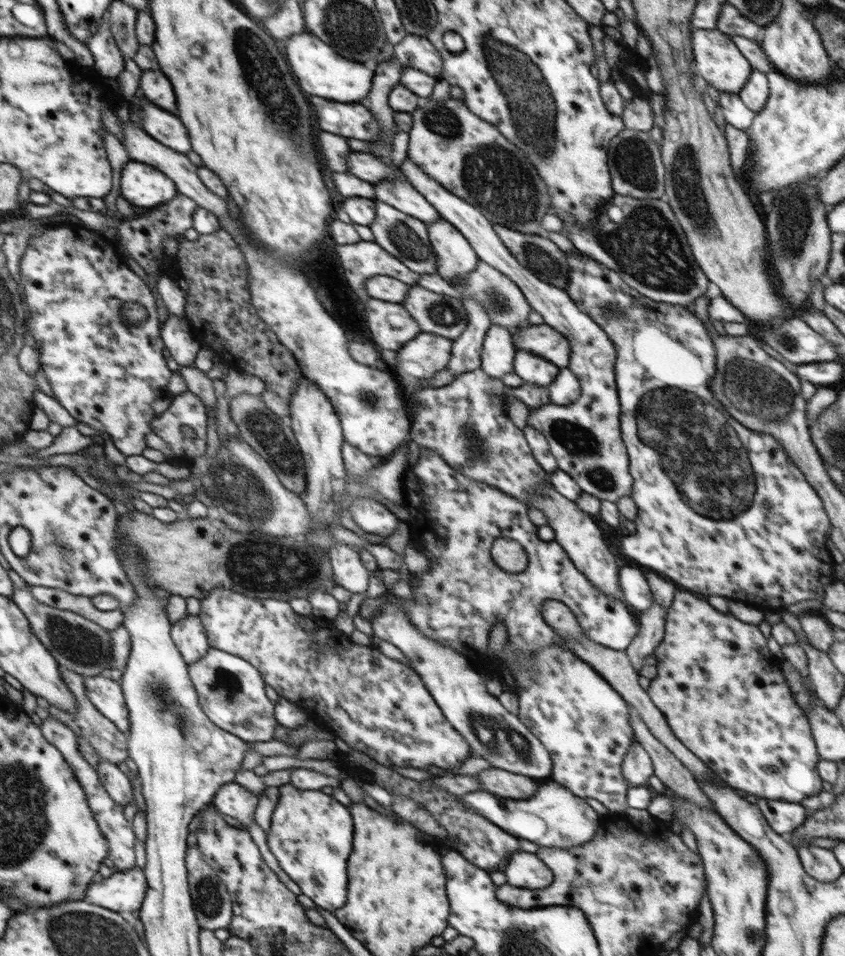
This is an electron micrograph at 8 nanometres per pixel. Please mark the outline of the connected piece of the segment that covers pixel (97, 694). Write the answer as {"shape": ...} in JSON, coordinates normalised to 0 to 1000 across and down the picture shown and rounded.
{"shape":[[[114,706],[101,708],[99,719],[107,734],[110,734],[112,740],[146,767],[151,768],[155,754],[143,717],[130,709]]]}

